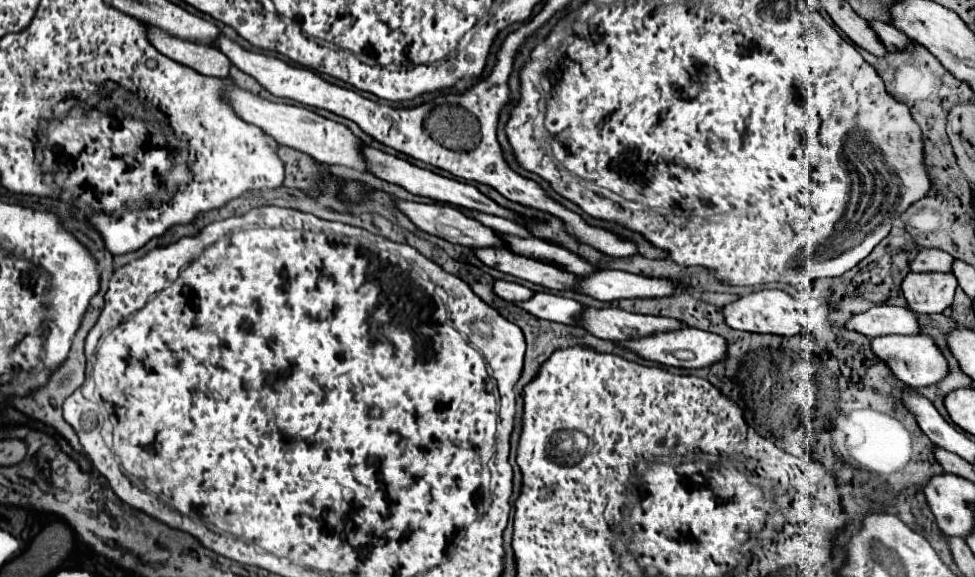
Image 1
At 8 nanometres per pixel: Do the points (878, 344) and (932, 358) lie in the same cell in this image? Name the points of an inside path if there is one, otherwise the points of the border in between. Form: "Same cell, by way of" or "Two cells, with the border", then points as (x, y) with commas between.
Same cell, by way of (905, 351)

